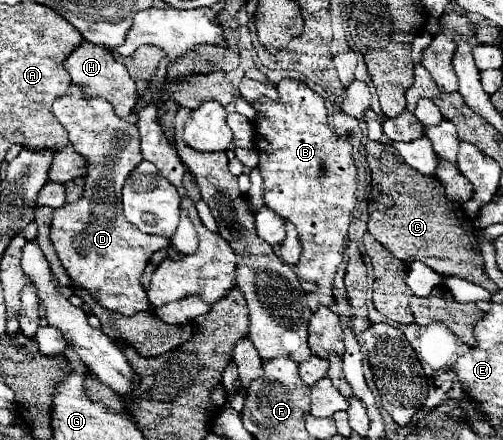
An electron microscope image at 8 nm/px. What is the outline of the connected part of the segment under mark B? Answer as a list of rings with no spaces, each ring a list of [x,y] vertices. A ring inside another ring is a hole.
[[[283,79],[275,89],[279,93],[277,101],[259,97],[251,103],[255,111],[255,151],[261,157],[259,173],[265,187],[265,205],[297,227],[301,243],[297,275],[303,281],[333,289],[357,205],[359,183],[353,145],[329,127],[323,97],[303,81]]]

